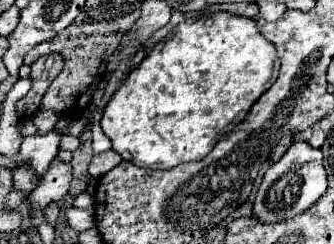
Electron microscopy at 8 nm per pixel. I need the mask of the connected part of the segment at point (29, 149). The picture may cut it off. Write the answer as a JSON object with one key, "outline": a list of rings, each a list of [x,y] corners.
{"outline":[[[51,129],[45,135],[31,135],[23,139],[21,145],[21,157],[29,163],[29,167],[35,173],[45,173],[49,163],[53,161],[53,157],[59,153],[59,143],[61,143],[61,131],[59,129]]]}

